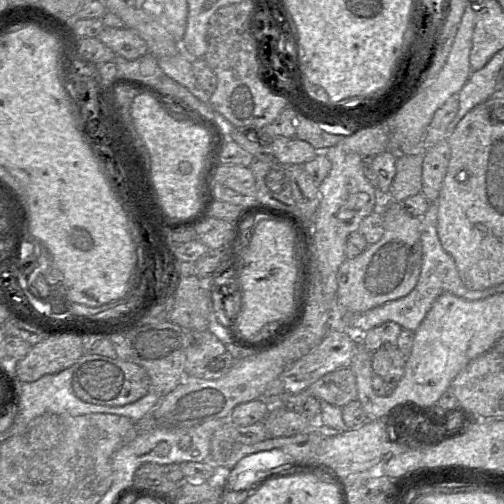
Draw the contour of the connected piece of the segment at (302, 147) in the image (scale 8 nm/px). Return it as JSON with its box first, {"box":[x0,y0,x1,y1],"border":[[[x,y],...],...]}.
{"box":[271,138,317,166],"border":[[[274,138],[271,141],[273,156],[283,166],[303,166],[314,159],[317,152],[309,143],[297,138]]]}

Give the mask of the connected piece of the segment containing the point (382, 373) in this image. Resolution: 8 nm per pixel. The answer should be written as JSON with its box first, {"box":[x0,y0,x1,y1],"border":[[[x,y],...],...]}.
{"box":[372,344,407,385],"border":[[[384,344],[372,353],[372,371],[386,383],[397,385],[404,374],[407,357],[396,344]]]}

